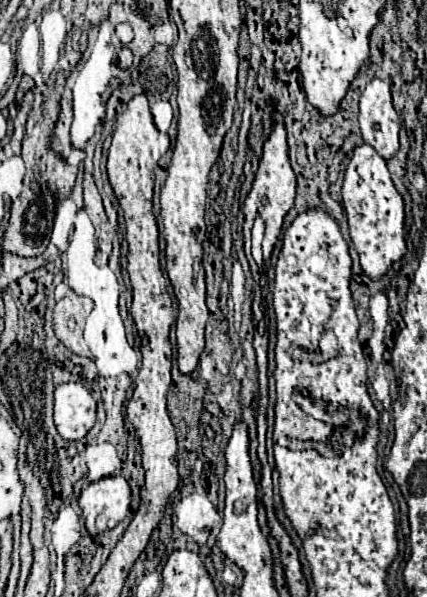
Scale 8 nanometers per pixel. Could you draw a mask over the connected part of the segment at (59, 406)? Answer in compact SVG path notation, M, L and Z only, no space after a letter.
M64 382L54 390L54 422L62 438L80 440L96 424L96 400L82 382Z

